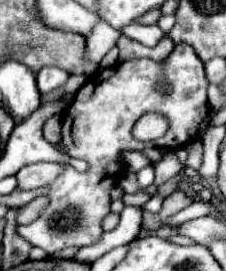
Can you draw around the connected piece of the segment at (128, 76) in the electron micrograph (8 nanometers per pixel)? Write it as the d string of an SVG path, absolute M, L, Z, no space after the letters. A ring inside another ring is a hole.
M176 45L164 63L152 59L130 59L120 63L116 69L92 75L74 101L62 113L62 141L60 149L68 157L84 157L90 163L88 173L78 173L74 167L66 165L62 175L54 179L48 187L48 205L40 211L38 219L28 225L18 225L16 231L30 245L44 249L52 255L54 247L88 247L102 237L102 219L110 213L110 189L118 183L124 173L122 153L126 149L178 149L190 139L198 139L198 123L210 111L206 101L208 81L204 77L204 63L196 57L190 45ZM160 81L170 83L170 93L158 93L156 85ZM144 113L160 113L168 119L168 131L162 139L140 143L132 137L132 125ZM84 149L94 151L84 151Z

